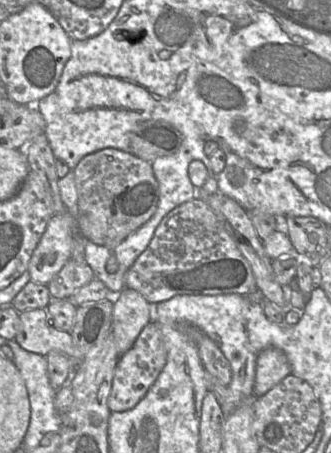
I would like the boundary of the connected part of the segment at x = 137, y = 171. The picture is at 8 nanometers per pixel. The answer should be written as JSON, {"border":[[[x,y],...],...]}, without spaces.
{"border":[[[105,148],[84,156],[75,167],[78,231],[89,241],[116,246],[146,223],[155,213],[159,185],[151,163],[132,153]]]}

